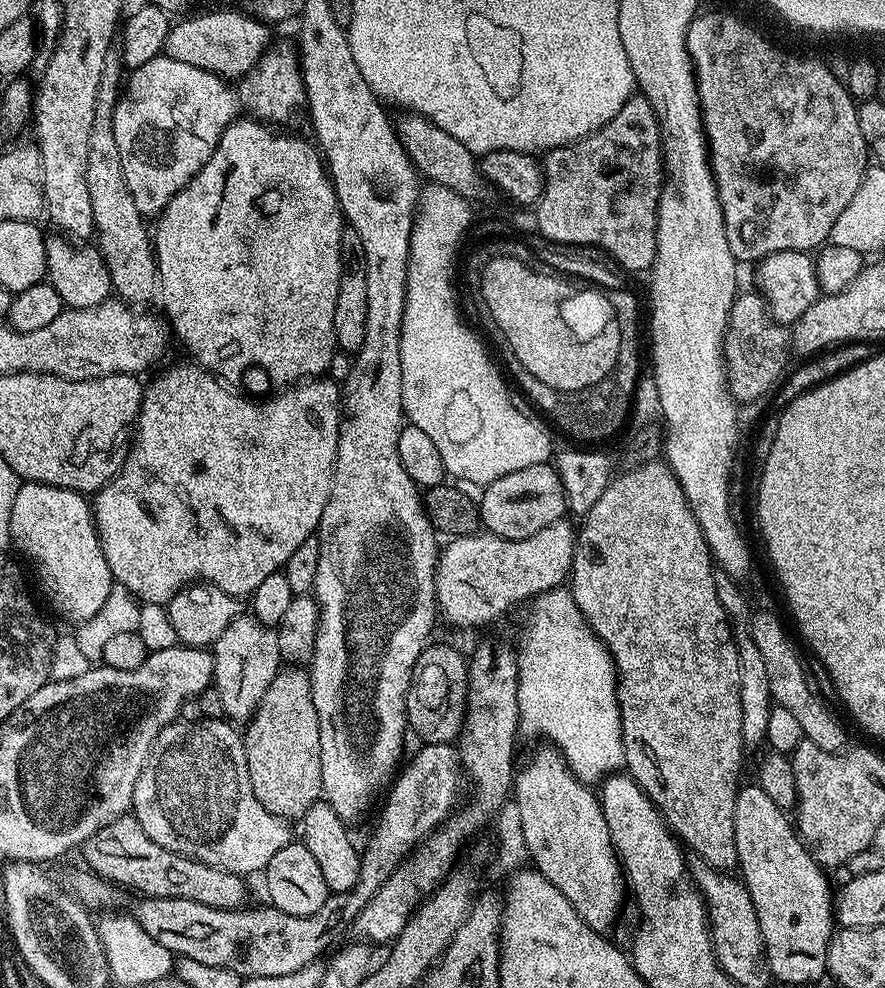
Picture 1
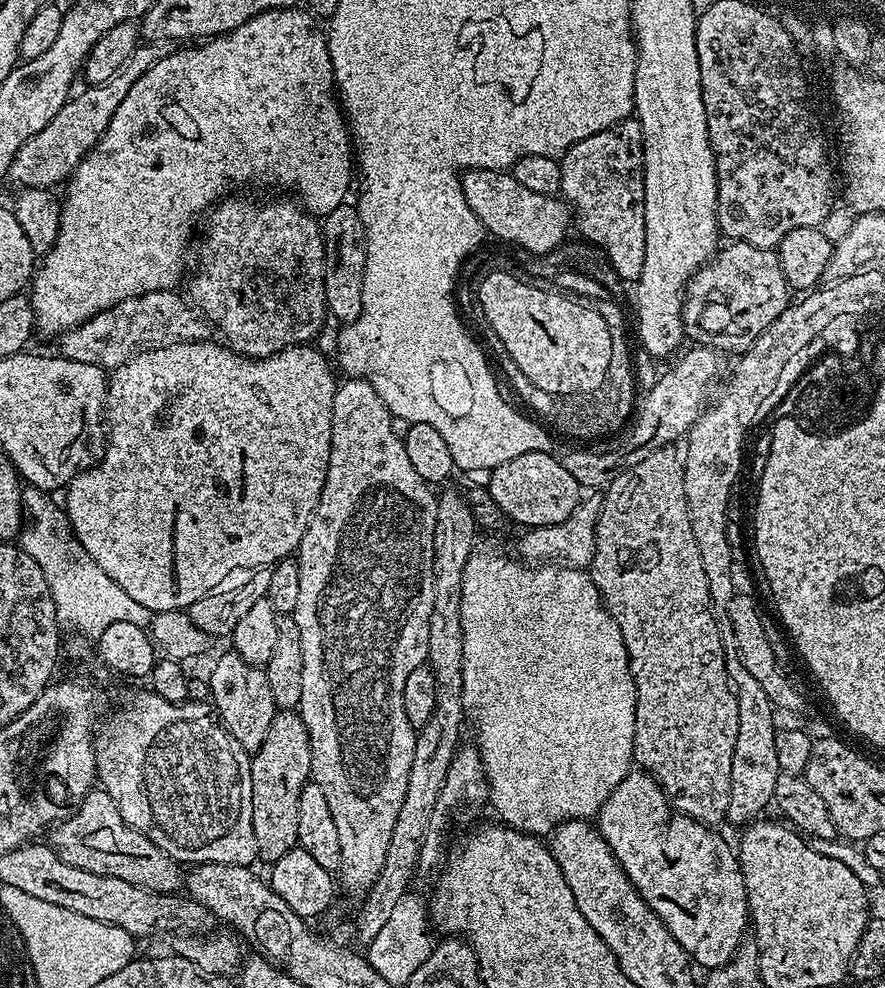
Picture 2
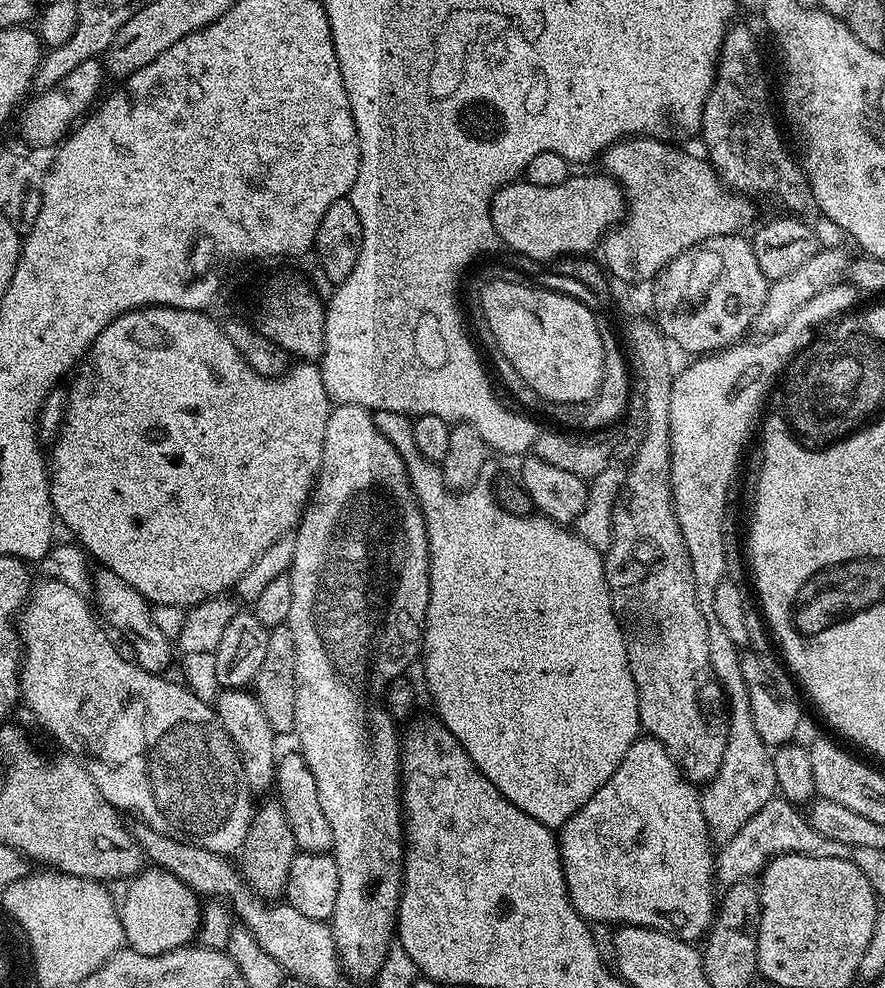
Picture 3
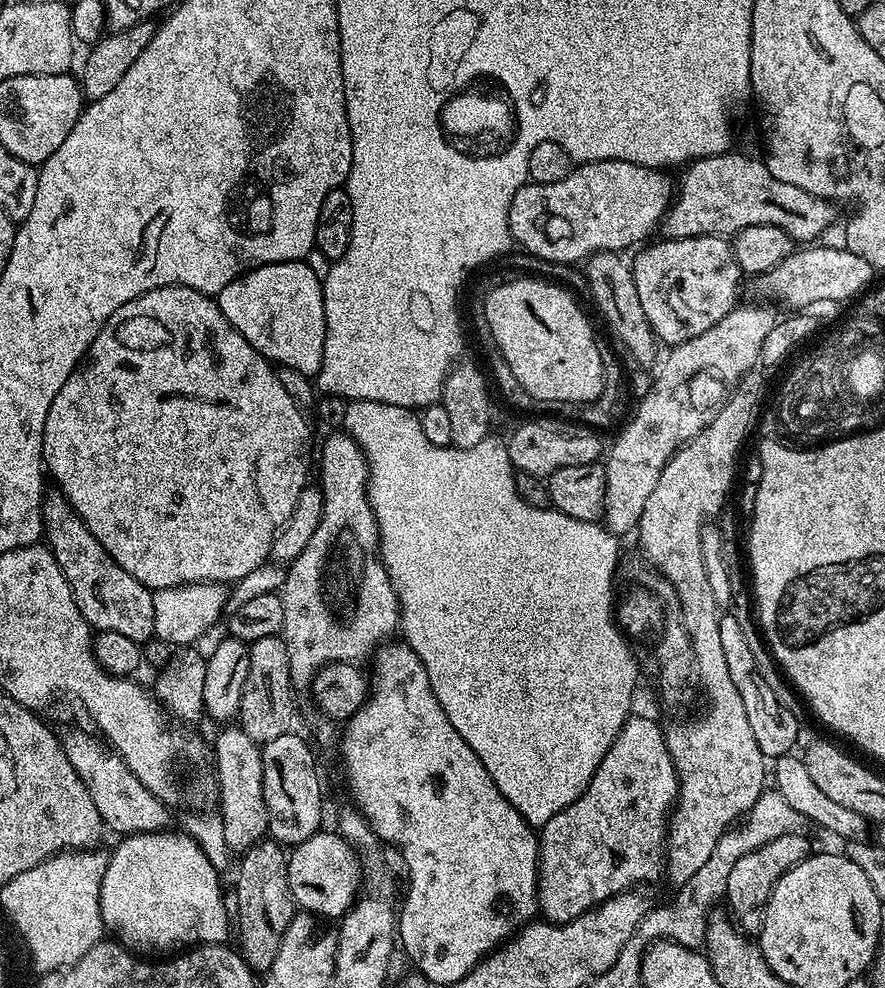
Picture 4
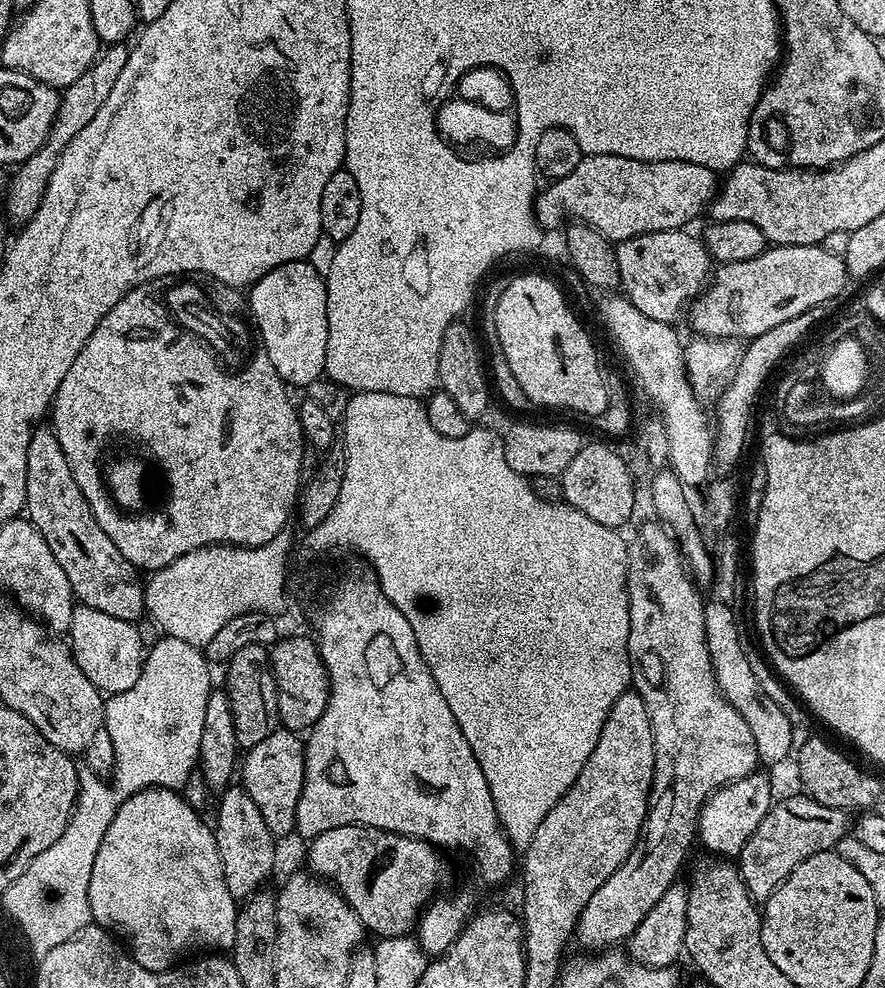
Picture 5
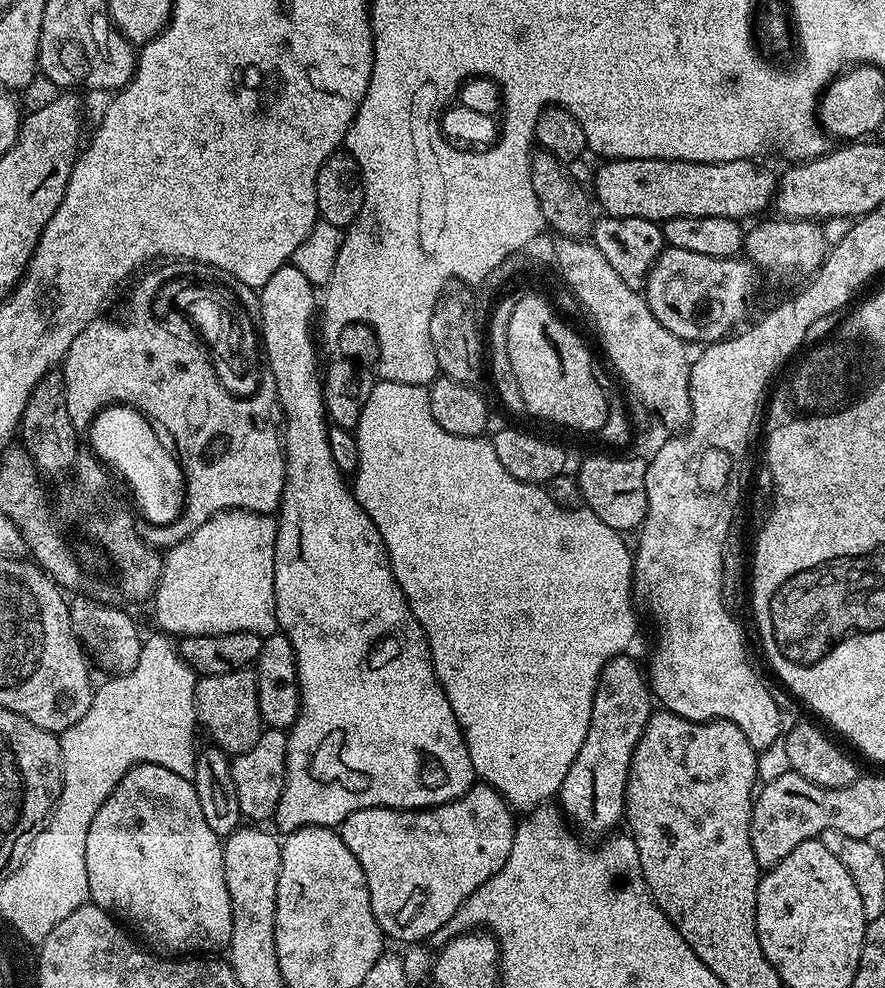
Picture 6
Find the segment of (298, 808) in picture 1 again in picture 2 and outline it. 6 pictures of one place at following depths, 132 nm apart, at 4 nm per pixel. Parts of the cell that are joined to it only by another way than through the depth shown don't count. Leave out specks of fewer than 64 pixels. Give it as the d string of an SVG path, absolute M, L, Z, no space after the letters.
M280 710L270 722L270 734L252 756L250 782L252 783L252 821L256 855L262 861L274 862L290 849L297 847L298 798L310 782L312 751L310 734L299 711Z

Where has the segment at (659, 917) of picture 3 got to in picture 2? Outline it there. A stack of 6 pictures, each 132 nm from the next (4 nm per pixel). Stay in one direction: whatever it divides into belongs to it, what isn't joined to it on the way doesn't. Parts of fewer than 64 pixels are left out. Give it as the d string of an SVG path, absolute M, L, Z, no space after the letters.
M633 770L615 787L614 794L610 796L600 808L596 815L596 825L604 841L610 846L611 852L614 853L616 861L622 865L627 877L630 878L631 884L638 890L642 899L648 906L662 919L662 922L674 934L674 938L683 946L685 952L697 965L704 967L704 970L720 968L739 950L746 933L750 928L750 917L748 915L748 895L746 894L745 879L742 878L741 864L739 855L731 846L718 834L715 829L709 825L701 823L699 820L692 819L689 816L681 816L675 813L671 801L665 795L663 788L657 783L652 776L642 770Z

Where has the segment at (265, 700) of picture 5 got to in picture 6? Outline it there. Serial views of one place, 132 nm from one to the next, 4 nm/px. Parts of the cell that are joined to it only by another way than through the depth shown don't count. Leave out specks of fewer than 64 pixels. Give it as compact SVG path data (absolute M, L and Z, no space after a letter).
M251 667L239 668L221 676L200 676L196 682L196 723L208 731L213 745L229 754L250 750L262 734L258 710L258 682Z

